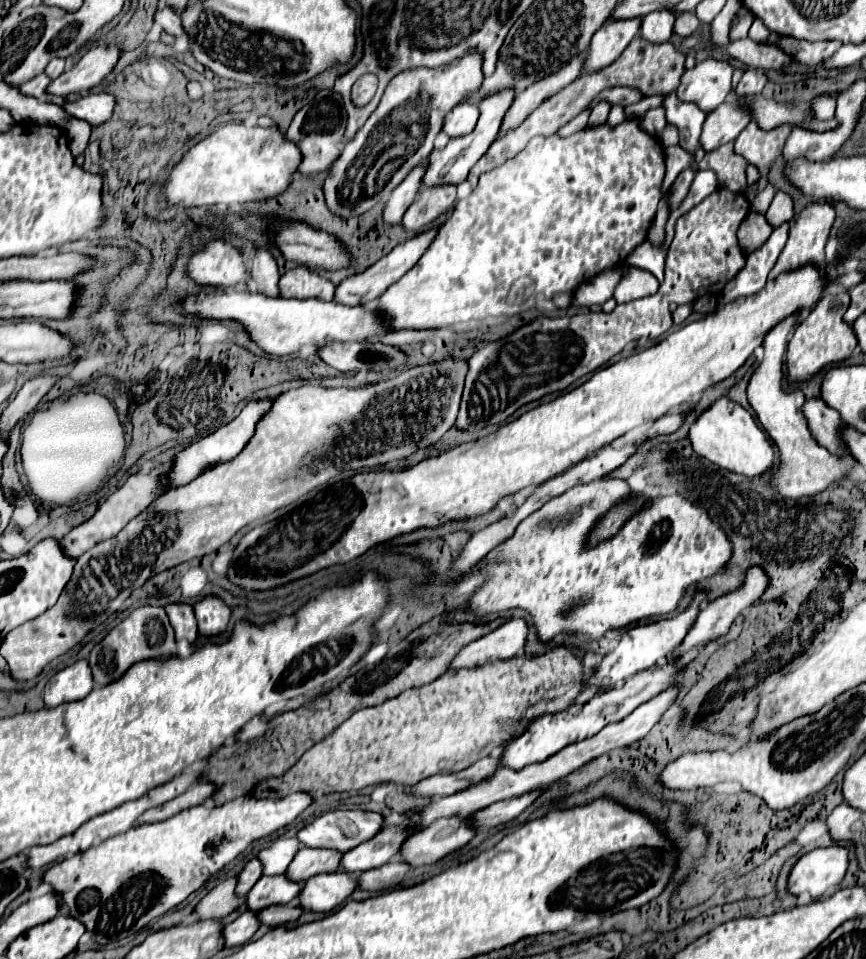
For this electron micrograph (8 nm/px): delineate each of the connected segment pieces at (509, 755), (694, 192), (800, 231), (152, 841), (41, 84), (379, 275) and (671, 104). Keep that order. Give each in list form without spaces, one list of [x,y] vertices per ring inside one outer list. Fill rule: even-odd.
[[[660,661],[660,663],[656,663],[656,667],[652,667],[648,671],[642,671],[640,675],[634,675],[632,679],[628,679],[622,689],[602,691],[602,693],[598,693],[594,699],[590,699],[584,705],[572,705],[566,711],[560,711],[556,715],[544,715],[544,717],[536,719],[536,723],[532,723],[532,727],[528,727],[528,731],[524,735],[520,735],[518,739],[514,739],[512,743],[506,745],[506,751],[502,755],[502,763],[506,767],[512,767],[512,769],[520,769],[520,767],[526,767],[530,763],[542,763],[548,757],[556,755],[566,745],[580,743],[580,741],[596,735],[606,725],[624,719],[638,705],[646,703],[654,695],[658,695],[664,689],[668,689],[672,679],[678,673],[676,665],[678,663],[672,663],[672,667],[668,667],[668,661]]]
[[[698,171],[698,173],[696,173],[696,177],[694,177],[694,181],[692,181],[692,185],[690,185],[688,195],[686,195],[684,201],[680,203],[680,207],[670,213],[670,219],[668,219],[668,223],[666,223],[665,227],[666,233],[664,241],[670,239],[671,244],[675,234],[674,227],[676,219],[678,219],[680,215],[688,213],[690,207],[696,207],[696,205],[698,205],[704,197],[708,197],[716,187],[718,187],[718,181],[716,181],[716,173],[714,173],[714,171]]]
[[[816,201],[812,205],[820,205],[822,209],[804,209],[794,219],[788,241],[770,271],[770,279],[776,279],[778,273],[798,269],[808,261],[816,263],[820,269],[826,267],[824,245],[834,223],[834,205],[830,205],[830,201]]]
[[[292,793],[284,799],[240,797],[224,803],[222,807],[212,807],[212,803],[196,805],[192,809],[176,813],[166,821],[134,827],[96,847],[90,847],[88,851],[64,859],[62,863],[56,863],[46,871],[42,881],[52,887],[52,891],[60,899],[60,905],[66,907],[68,915],[78,919],[86,927],[86,931],[94,935],[104,935],[108,939],[122,939],[142,931],[152,919],[162,917],[170,909],[178,907],[190,893],[198,891],[214,873],[218,873],[224,865],[234,861],[252,841],[268,837],[270,833],[292,823],[310,803],[310,795]]]
[[[40,73],[34,79],[22,83],[20,85],[20,93],[22,95],[30,95],[30,97],[38,97],[38,99],[44,99],[48,85],[50,85],[50,79],[44,73]]]
[[[432,227],[412,239],[408,239],[406,243],[400,243],[396,245],[386,257],[382,257],[380,261],[376,261],[372,267],[368,267],[364,273],[360,275],[352,275],[352,277],[346,277],[338,287],[336,287],[336,295],[334,295],[334,301],[336,303],[344,303],[344,305],[368,305],[372,301],[376,301],[392,283],[396,283],[404,273],[408,273],[416,263],[418,259],[426,253],[426,249],[430,247],[430,243],[436,239],[438,235],[438,227]]]
[[[670,91],[668,95],[664,95],[662,107],[666,109],[666,121],[678,127],[680,131],[680,147],[690,155],[694,155],[698,149],[700,131],[706,119],[704,111],[700,111],[700,107],[696,107],[694,103],[680,101],[676,97],[676,91]]]

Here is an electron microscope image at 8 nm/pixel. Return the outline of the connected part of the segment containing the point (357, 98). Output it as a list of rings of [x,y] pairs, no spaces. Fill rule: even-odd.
[[[364,75],[364,77],[360,77],[360,79],[354,83],[354,103],[356,103],[356,107],[358,107],[358,105],[364,107],[364,105],[374,97],[376,87],[378,87],[376,75]]]

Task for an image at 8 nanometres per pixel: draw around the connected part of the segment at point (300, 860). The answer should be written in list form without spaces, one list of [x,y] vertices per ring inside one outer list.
[[[302,847],[296,853],[296,859],[292,861],[292,867],[288,867],[288,877],[290,879],[300,879],[300,881],[308,881],[314,875],[320,873],[332,873],[340,869],[340,851],[332,851],[332,849],[310,849],[310,847]]]

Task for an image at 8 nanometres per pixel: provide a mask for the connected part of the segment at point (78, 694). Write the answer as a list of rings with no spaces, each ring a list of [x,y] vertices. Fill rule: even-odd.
[[[82,659],[70,667],[66,667],[64,671],[56,673],[48,681],[48,685],[44,689],[44,705],[50,709],[50,707],[58,707],[62,703],[84,699],[92,689],[94,689],[92,673],[90,673],[88,663]]]

